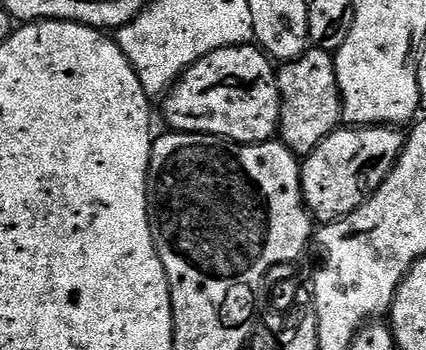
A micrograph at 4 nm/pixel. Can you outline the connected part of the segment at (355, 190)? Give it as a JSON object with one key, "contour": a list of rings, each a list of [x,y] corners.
{"contour":[[[348,125],[331,131],[312,152],[303,156],[300,164],[304,204],[313,220],[320,225],[337,223],[361,207],[380,188],[382,181],[390,177],[404,148],[405,138],[405,132],[392,125]]]}

